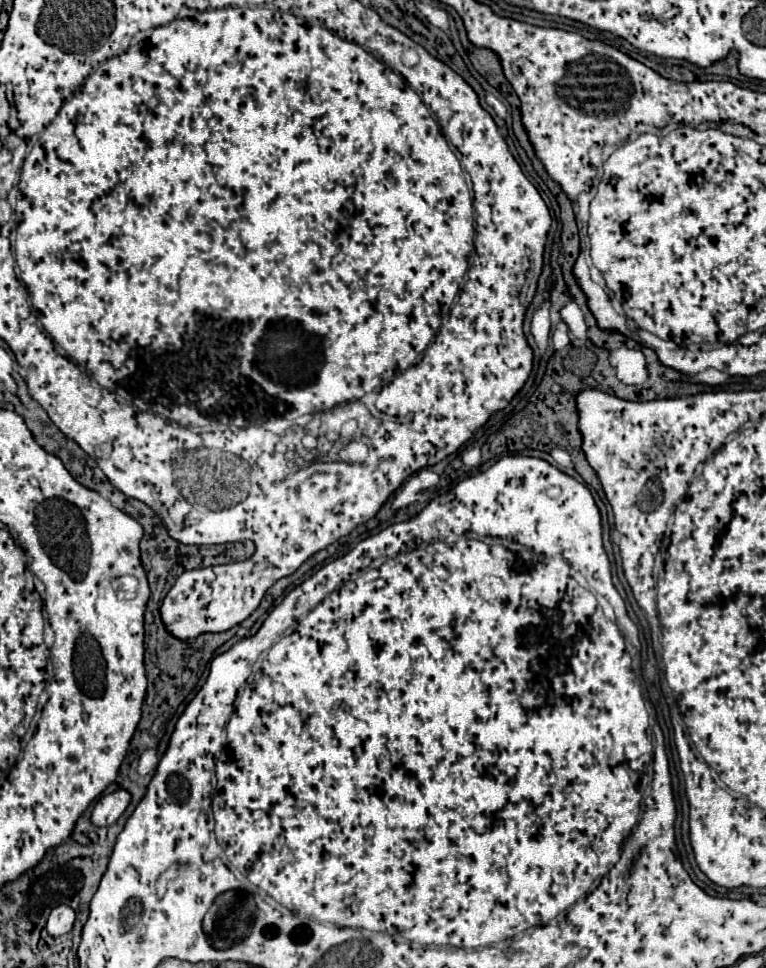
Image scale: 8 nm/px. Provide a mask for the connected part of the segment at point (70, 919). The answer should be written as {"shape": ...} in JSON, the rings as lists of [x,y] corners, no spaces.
{"shape":[[[61,904],[61,906],[57,906],[57,908],[51,910],[45,928],[47,928],[49,936],[57,938],[57,936],[61,936],[61,934],[67,934],[67,932],[73,928],[73,922],[75,922],[75,912],[73,912],[73,908]]]}

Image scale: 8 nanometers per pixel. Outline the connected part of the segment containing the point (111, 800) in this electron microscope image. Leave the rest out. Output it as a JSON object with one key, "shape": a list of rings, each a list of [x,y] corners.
{"shape":[[[115,790],[107,796],[101,796],[93,808],[91,822],[95,826],[111,826],[125,812],[129,800],[131,800],[131,796],[127,790]]]}

